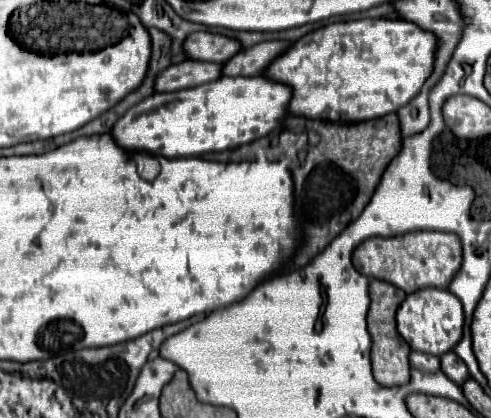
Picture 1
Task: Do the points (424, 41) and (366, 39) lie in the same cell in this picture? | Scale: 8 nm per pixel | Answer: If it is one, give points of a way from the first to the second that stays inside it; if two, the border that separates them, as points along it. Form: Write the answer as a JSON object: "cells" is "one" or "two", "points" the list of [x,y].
{"cells":"one","points":[[417,36],[405,43],[402,40],[392,26],[371,33]]}

